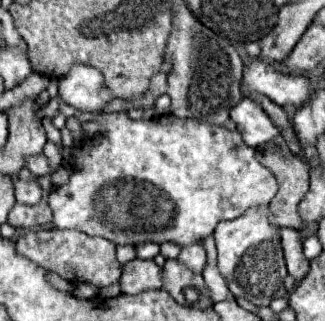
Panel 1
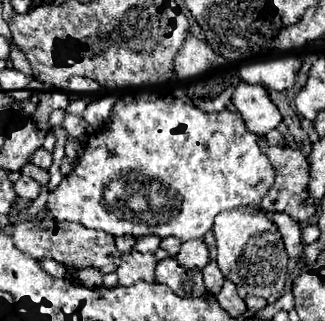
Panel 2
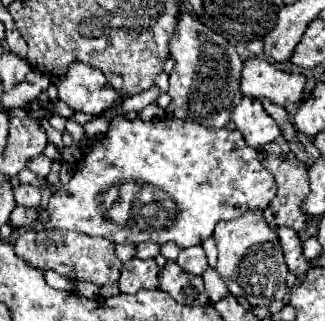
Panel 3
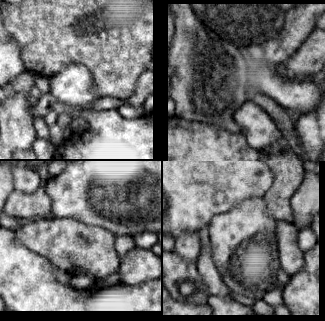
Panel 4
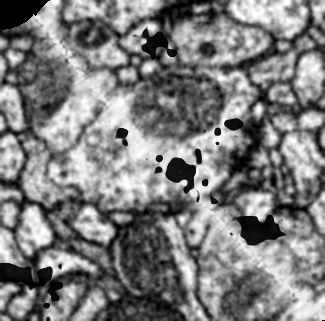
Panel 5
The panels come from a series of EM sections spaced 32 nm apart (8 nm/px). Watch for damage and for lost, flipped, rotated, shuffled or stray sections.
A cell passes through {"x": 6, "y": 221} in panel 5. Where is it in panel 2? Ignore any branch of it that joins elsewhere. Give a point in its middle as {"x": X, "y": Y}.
{"x": 324, "y": 124}

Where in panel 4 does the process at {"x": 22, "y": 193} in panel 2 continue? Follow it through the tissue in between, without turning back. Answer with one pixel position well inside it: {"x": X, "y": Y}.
{"x": 27, "y": 180}

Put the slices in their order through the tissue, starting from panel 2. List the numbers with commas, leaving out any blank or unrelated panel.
2, 3, 1, 4, 5

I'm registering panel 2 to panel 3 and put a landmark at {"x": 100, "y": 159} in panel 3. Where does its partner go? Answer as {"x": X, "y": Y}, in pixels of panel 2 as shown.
{"x": 100, "y": 149}

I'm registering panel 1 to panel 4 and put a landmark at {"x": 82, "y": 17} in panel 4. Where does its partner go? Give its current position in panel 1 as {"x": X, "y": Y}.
{"x": 92, "y": 19}

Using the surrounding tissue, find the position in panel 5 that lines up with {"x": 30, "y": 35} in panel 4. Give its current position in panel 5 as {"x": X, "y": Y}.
{"x": 310, "y": 243}

